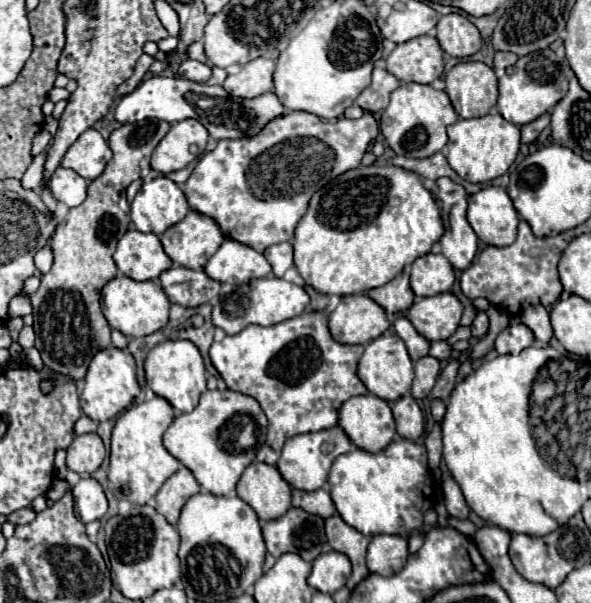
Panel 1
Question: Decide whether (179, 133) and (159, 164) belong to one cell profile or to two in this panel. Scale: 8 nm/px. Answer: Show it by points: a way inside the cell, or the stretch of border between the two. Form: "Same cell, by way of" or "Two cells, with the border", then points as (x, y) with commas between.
Same cell, by way of (159, 154)

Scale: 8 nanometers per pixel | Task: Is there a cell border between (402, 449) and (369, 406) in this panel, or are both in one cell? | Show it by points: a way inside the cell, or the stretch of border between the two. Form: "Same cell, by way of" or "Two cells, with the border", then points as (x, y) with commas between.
Two cells, with the border (354, 447), (363, 449), (364, 451), (378, 452), (382, 451), (384, 447), (387, 447), (387, 444), (390, 444), (397, 437)

